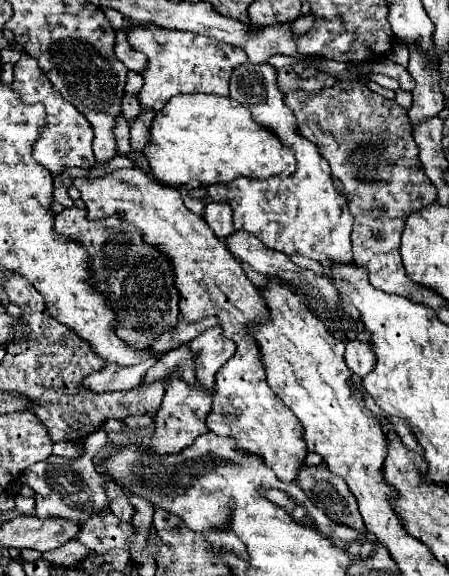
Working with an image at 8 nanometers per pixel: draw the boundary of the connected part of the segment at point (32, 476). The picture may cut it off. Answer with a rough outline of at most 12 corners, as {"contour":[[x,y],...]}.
{"contour":[[103,430],[85,440],[77,460],[51,454],[23,472],[35,490],[37,518],[83,524],[109,504],[107,478],[93,450]]}

